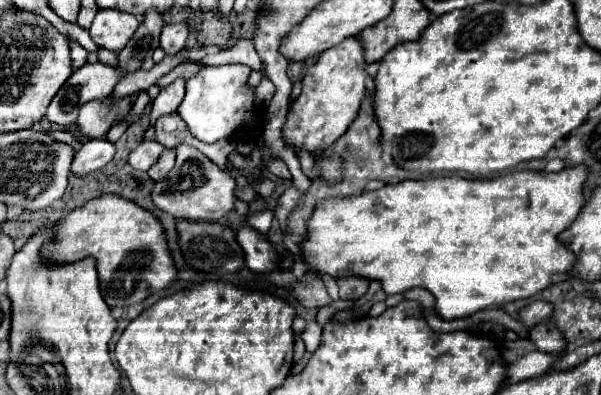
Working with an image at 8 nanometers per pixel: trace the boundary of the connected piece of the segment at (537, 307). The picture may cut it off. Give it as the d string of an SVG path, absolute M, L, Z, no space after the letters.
M534 301L534 303L526 305L526 307L520 311L520 319L522 319L528 327L532 327L532 325L548 319L548 317L552 315L552 311L554 311L554 305L552 305L552 303L548 303L548 301Z

